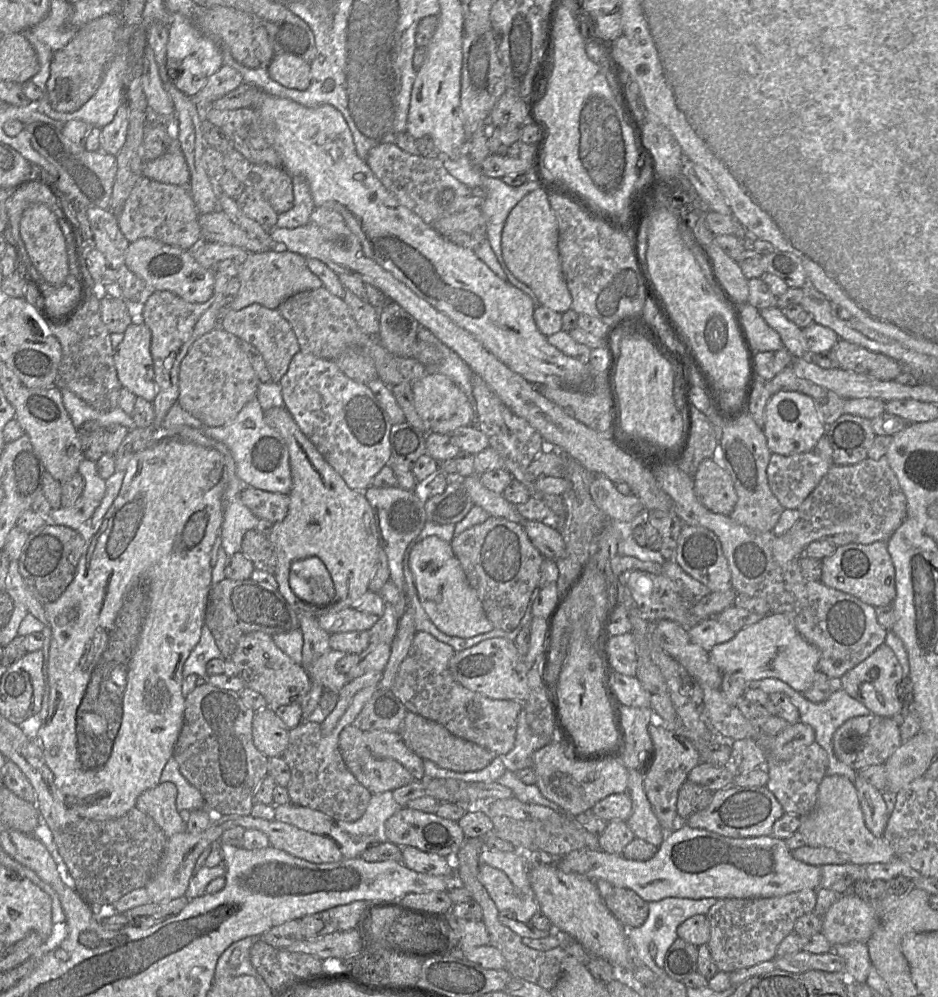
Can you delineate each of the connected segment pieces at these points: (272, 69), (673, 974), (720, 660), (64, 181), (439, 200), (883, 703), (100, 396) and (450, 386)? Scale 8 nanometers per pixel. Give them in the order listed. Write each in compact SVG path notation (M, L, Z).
M274 54L266 67L269 76L283 86L306 90L311 83L310 64L291 54Z
M677 938L664 958L666 974L676 981L683 981L697 971L698 947Z
M769 613L755 624L742 628L730 641L715 645L708 654L711 663L721 673L739 674L747 683L764 678L776 678L799 693L805 692L812 685L820 658L819 650L807 642L797 631L793 620L782 613Z
M36 101L26 106L7 108L10 120L19 120L24 124L32 148L51 163L57 170L55 185L68 198L78 200L86 208L100 207L108 209L112 187L117 171L115 155L101 150L89 151L85 148L70 146L62 134L63 122L41 112Z
M384 143L370 149L366 163L381 183L393 193L404 206L416 213L425 223L430 225L441 217L461 212L467 208L479 207L485 198L485 196L483 196L484 188L470 188L453 177L445 168L443 157L440 155L437 157L413 155L399 148L396 143Z
M884 643L865 660L840 677L841 689L850 697L862 703L870 714L888 718L892 718L901 709L896 688L902 679L902 667L898 659Z
M89 294L87 301L70 323L65 326L49 325L49 328L62 347L62 358L54 385L59 389L66 388L72 391L100 412L108 412L119 407L122 385L114 365L111 333L102 322L98 297Z
M427 374L411 385L414 406L426 426L426 433L449 434L455 429L475 423L475 409L469 398L443 374Z

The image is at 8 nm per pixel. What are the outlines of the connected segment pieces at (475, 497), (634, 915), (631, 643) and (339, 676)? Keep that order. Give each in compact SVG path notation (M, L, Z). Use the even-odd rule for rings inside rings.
M471 475L469 477L465 477L462 479L462 483L467 489L473 504L483 508L490 516L503 518L521 525L523 525L524 521L530 521L522 518L517 512L516 506L508 502L504 498L503 494L493 492L484 487L480 482L479 476Z
M613 887L603 900L608 910L626 928L639 927L648 917L648 902L631 889Z
M632 633L608 636L604 651L609 664L616 672L631 677L636 675L636 644Z
M330 650L319 657L306 671L311 681L314 681L325 690L339 693L347 683L347 675L340 673L336 663L347 653L337 650Z

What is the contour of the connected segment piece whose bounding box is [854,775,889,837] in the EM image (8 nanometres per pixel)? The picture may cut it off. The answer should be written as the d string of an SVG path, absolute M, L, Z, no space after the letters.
M859 775L855 778L854 785L866 827L876 837L883 837L889 815L882 792Z

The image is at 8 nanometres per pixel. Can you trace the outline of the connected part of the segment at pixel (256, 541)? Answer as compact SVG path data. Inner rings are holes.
M256 529L248 530L242 539L241 552L253 563L255 569L274 574L276 554L268 537Z

